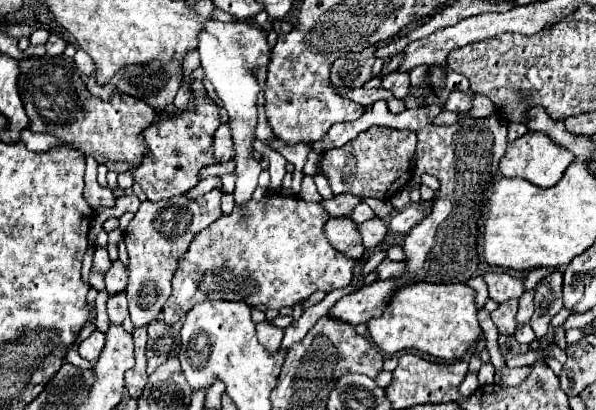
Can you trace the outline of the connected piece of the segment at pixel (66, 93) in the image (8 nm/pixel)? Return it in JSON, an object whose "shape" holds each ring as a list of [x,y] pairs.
{"shape":[[[25,57],[19,61],[19,79],[17,79],[17,89],[19,89],[19,97],[23,101],[25,113],[29,117],[29,129],[31,131],[45,131],[51,133],[59,139],[63,139],[65,143],[69,143],[71,147],[79,149],[85,155],[91,155],[97,163],[107,165],[111,171],[121,173],[121,171],[131,171],[135,165],[141,163],[141,159],[145,157],[145,153],[149,149],[145,149],[145,141],[141,137],[143,129],[149,125],[149,117],[155,117],[155,109],[145,105],[145,101],[137,101],[129,95],[123,93],[115,93],[111,95],[111,101],[105,103],[99,97],[93,97],[79,71],[75,69],[73,63],[65,61],[63,57]]]}

